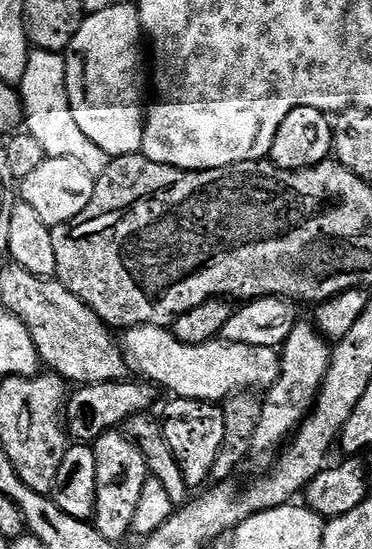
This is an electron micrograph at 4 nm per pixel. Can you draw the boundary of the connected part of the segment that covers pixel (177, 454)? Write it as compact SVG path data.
M172 398L169 401L164 408L164 420L159 421L164 441L170 446L170 454L174 454L174 462L178 462L189 489L203 489L214 470L214 458L218 458L218 450L224 445L224 411L219 403L211 400Z

